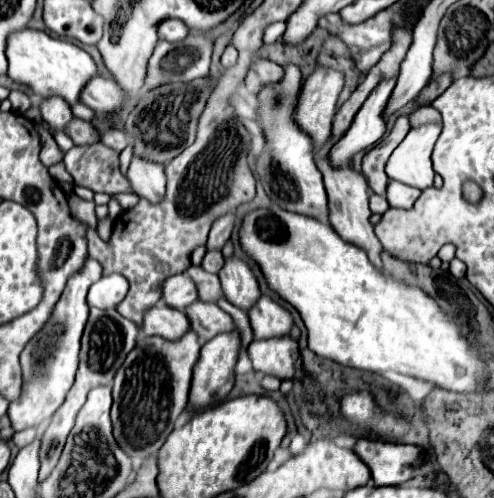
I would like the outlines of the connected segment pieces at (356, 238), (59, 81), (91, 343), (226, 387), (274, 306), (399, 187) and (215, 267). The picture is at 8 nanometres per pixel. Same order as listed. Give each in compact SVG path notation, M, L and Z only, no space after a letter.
M328 140L328 148L320 150L316 154L316 164L324 176L324 184L326 184L326 192L328 192L328 208L330 208L330 224L336 230L338 236L342 236L342 240L352 242L356 246L362 246L368 254L368 258L372 260L372 264L376 264L378 268L382 268L380 264L380 250L382 244L374 234L374 226L370 224L370 210L368 210L368 184L364 180L364 176L360 176L358 172L354 172L352 168L338 168L334 170L328 164L328 150L336 140Z
M24 28L20 32L14 32L8 38L6 56L8 56L8 76L12 80L20 84L28 84L42 98L62 96L68 104L80 102L80 94L84 86L94 76L98 76L96 62L88 52L84 52L72 42L48 36L46 32L40 32L40 30Z
M90 308L90 318L88 318L84 334L82 334L82 350L80 350L80 366L78 366L78 372L76 372L76 382L70 388L64 404L52 416L52 422L50 422L50 426L46 428L44 436L42 436L42 446L46 446L46 450L40 454L42 466L40 466L38 482L46 480L48 474L56 468L56 464L60 460L60 454L62 454L62 448L66 444L66 438L68 438L68 434L70 434L70 430L74 426L74 420L76 420L80 408L86 402L88 392L92 388L96 388L96 386L108 384L114 378L116 370L124 362L124 356L136 346L138 332L140 332L138 326L132 320L126 320L118 310L114 310L114 308L110 308L110 310Z
M234 328L232 332L224 332L214 336L212 340L208 340L202 350L200 350L200 360L196 364L196 372L192 378L192 396L190 396L190 404L194 408L206 408L212 406L220 400L224 400L228 396L228 392L234 386L234 366L238 362L238 354L242 348L242 340L238 330Z
M264 294L248 310L248 318L254 330L254 338L258 340L264 336L282 336L284 332L290 332L292 328L290 312Z
M396 180L388 182L388 202L390 202L390 206L412 208L412 204L418 200L420 194L422 192L418 188L412 188L408 184L402 184L402 182L396 182Z
M208 250L206 256L204 256L204 260L202 260L202 268L206 272L212 272L212 274L216 274L222 268L222 264L224 264L224 258L222 258L222 252L218 252L218 250L216 252Z

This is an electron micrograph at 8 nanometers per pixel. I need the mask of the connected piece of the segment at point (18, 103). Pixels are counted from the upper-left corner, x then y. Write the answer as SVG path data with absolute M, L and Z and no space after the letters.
M12 90L10 96L8 96L8 100L12 102L12 110L14 112L24 114L30 108L30 100L28 100L28 96L22 90Z

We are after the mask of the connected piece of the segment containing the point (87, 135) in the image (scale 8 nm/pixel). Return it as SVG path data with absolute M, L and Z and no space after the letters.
M74 118L72 126L68 126L68 134L72 136L76 146L88 146L100 140L100 134L96 132L96 128L90 122L84 122L80 118Z

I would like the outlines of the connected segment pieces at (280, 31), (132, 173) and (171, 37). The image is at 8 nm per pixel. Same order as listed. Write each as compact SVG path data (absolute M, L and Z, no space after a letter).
M276 22L276 24L270 24L266 30L264 30L264 44L272 44L276 40L280 40L286 32L286 24L284 22Z
M134 156L128 168L128 180L132 184L134 194L144 196L152 202L160 200L166 190L166 176L164 164L146 160L142 156Z
M164 20L164 24L160 24L160 40L180 42L188 34L190 34L190 28L186 24L182 24L180 20Z

